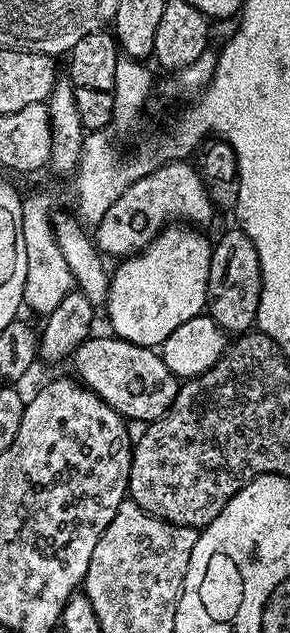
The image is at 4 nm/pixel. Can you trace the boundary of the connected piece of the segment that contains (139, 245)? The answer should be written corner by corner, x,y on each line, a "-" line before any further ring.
172,160
145,174
137,182
133,182
113,202
113,206
101,218
94,229
95,247
104,257
119,256
126,258
140,252
164,228
182,222
187,226
203,226
217,215
209,194
199,177
198,167
194,163

